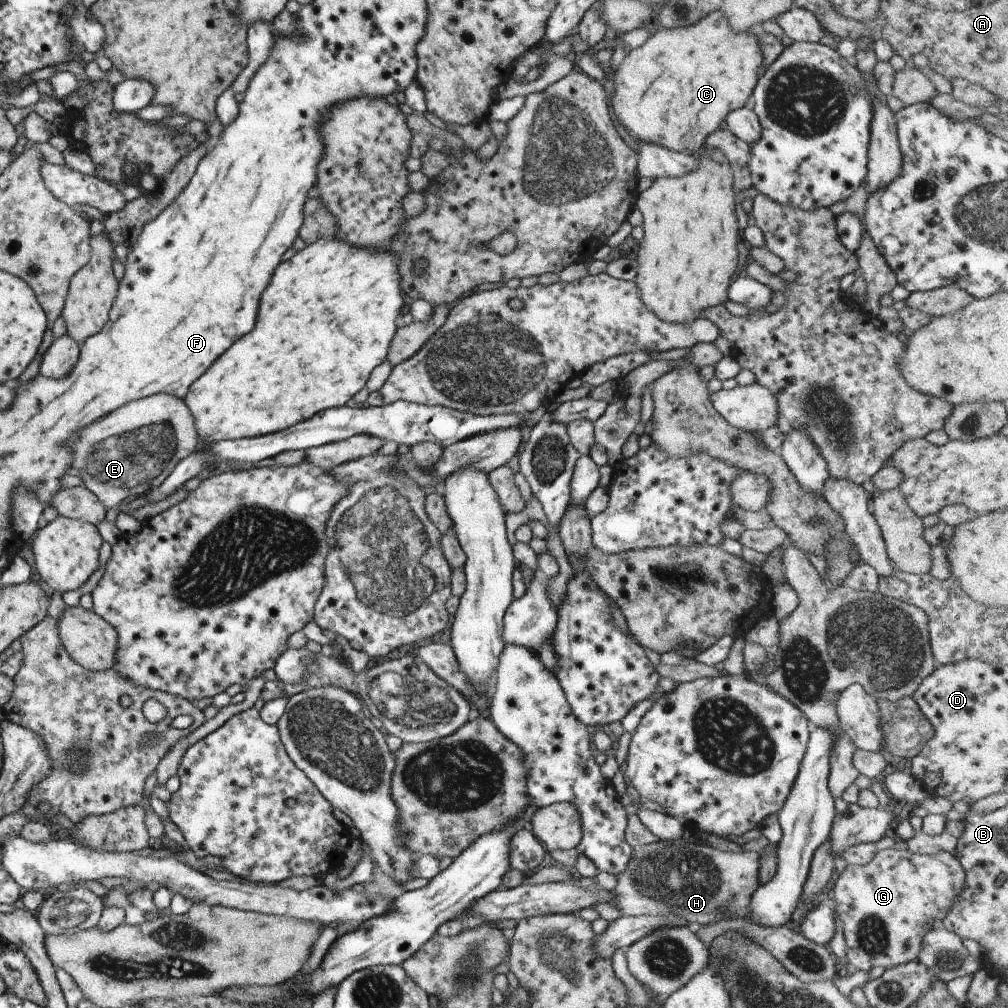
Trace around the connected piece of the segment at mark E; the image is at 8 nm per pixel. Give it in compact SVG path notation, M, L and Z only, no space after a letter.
M164 393L153 394L133 400L115 408L93 423L74 431L66 439L66 448L70 451L70 468L104 507L105 511L117 507L129 496L141 497L152 487L157 487L171 473L171 470L195 451L198 435L189 410L181 399Z

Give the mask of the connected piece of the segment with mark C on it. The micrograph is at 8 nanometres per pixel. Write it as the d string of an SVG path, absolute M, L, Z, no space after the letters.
M715 8L692 26L659 29L641 46L627 52L613 74L611 112L634 140L652 143L675 153L695 154L729 112L746 105L758 79L761 62L754 35L749 32L734 34L722 13Z

